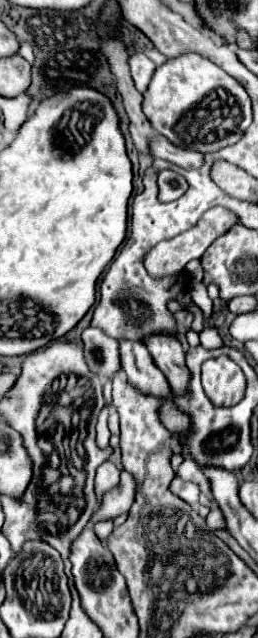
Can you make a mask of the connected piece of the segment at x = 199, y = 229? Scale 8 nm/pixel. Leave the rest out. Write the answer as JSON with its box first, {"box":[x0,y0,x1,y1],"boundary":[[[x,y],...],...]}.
{"box":[145,207,239,277],"boundary":[[[213,207],[213,209],[209,209],[193,229],[189,229],[189,231],[185,231],[185,233],[173,237],[173,239],[169,239],[169,241],[161,241],[159,245],[155,245],[155,247],[147,253],[147,257],[145,257],[145,269],[147,269],[153,277],[163,277],[163,275],[173,275],[173,273],[177,273],[177,271],[183,271],[185,265],[187,265],[191,259],[201,259],[203,253],[207,251],[207,247],[209,247],[217,237],[221,237],[231,225],[235,225],[237,221],[239,221],[237,213],[233,213],[233,211],[225,209],[225,207]]]}

